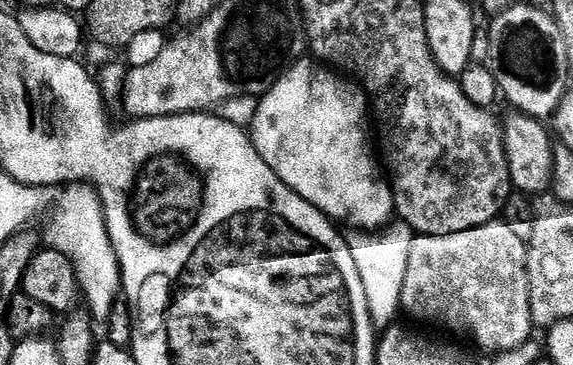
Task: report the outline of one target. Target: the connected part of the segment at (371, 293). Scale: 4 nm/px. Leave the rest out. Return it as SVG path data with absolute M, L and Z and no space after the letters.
M400 222L400 225L393 225L381 234L369 236L356 232L352 236L348 240L351 258L360 271L360 278L368 295L374 329L377 333L383 334L395 323L394 318L400 312L404 282L407 279L416 232L412 226Z

